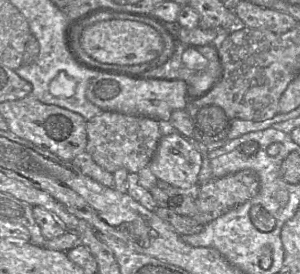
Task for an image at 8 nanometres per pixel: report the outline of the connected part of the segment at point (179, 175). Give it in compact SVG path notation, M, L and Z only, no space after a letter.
M178 132L162 136L149 164L158 180L180 188L198 183L201 166L201 153Z

